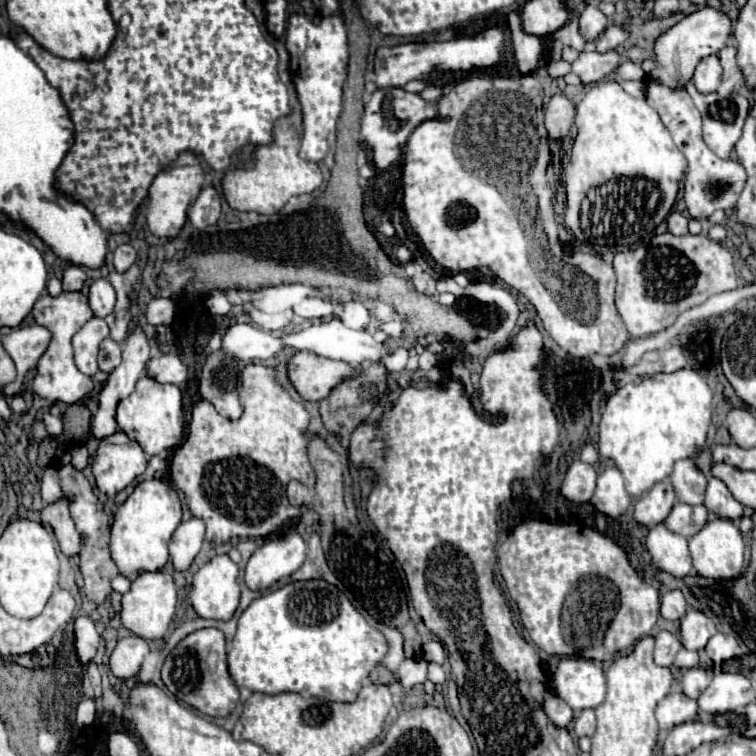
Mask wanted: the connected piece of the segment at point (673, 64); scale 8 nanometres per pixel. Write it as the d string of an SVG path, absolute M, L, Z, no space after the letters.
M705 6L705 8L685 16L681 22L677 22L673 28L669 28L665 34L661 34L661 38L655 42L657 68L651 70L647 74L647 78L655 80L659 84L667 84L671 88L677 88L679 84L691 80L693 70L701 62L701 58L723 50L729 36L731 36L731 20L719 8Z

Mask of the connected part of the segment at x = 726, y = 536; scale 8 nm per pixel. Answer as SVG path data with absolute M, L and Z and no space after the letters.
M717 518L707 522L701 532L689 538L689 552L693 558L693 568L703 578L729 580L729 578L737 578L745 570L745 542L739 528L735 528L731 520Z

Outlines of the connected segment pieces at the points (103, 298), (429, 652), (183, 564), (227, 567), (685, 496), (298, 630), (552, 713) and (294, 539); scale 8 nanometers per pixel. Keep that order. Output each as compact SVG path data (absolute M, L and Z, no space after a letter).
M99 278L89 288L89 306L97 318L105 318L113 312L115 306L115 290L109 280Z
M431 640L423 646L423 656L425 660L429 662L437 662L437 664L443 664L447 660L447 652L445 652L445 646L439 642L439 640Z
M191 518L187 522L181 522L175 530L171 542L169 542L169 558L173 562L175 570L187 570L201 550L205 536L205 522L199 518Z
M213 556L193 576L189 600L203 618L231 620L239 606L239 566L227 556Z
M679 460L673 468L671 482L673 482L673 488L675 488L675 494L677 494L679 502L703 504L707 478L695 466L693 460Z
M307 580L291 582L249 604L249 608L237 620L237 632L227 652L227 666L237 688L249 688L251 692L271 696L281 692L299 692L331 702L353 702L361 686L367 684L371 668L375 668L385 654L385 636L373 630L335 586L327 584L325 580Z
M551 692L545 694L543 708L545 708L545 714L551 718L551 722L555 722L557 726L567 726L573 720L573 710L559 696Z
M297 532L263 542L245 566L245 584L251 590L267 590L277 580L291 576L305 562L305 542Z

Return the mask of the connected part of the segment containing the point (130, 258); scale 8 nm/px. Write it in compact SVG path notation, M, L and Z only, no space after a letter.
M121 244L113 252L113 266L117 272L125 272L135 264L135 250L131 244Z

